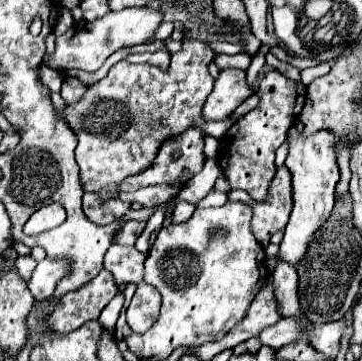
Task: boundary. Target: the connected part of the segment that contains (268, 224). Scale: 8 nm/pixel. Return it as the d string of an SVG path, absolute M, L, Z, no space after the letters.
M279 167L275 179L269 187L269 199L263 203L255 203L249 199L245 191L233 189L229 195L229 201L241 201L251 203L253 207L253 219L251 220L251 232L262 246L266 247L272 234L285 229L291 207L293 207L293 191L291 191L291 171L287 167Z

